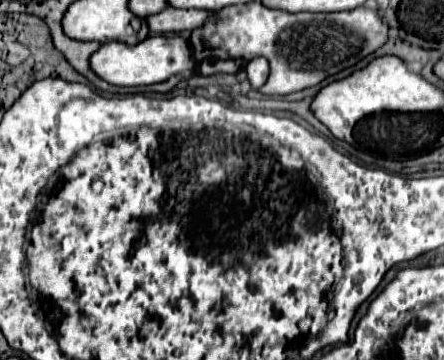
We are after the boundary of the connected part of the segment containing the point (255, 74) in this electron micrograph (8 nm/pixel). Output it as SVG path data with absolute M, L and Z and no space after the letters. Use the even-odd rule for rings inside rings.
M255 57L247 63L247 77L253 89L259 89L269 77L269 63L265 57Z

